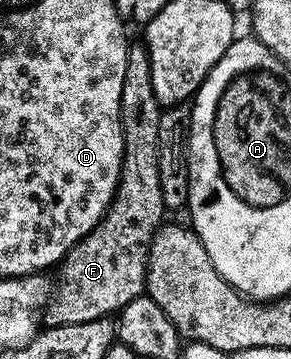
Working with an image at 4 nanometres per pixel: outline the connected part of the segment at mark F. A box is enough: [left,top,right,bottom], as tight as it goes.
[49,46,166,325]

